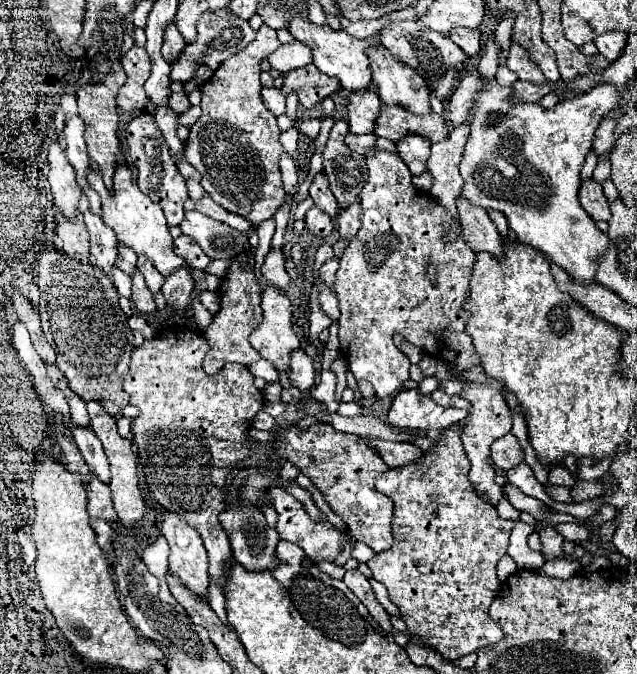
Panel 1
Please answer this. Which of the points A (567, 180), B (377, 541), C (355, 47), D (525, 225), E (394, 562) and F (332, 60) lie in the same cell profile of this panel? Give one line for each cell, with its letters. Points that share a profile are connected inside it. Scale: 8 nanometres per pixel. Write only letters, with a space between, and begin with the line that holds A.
A D
B
C F
E

